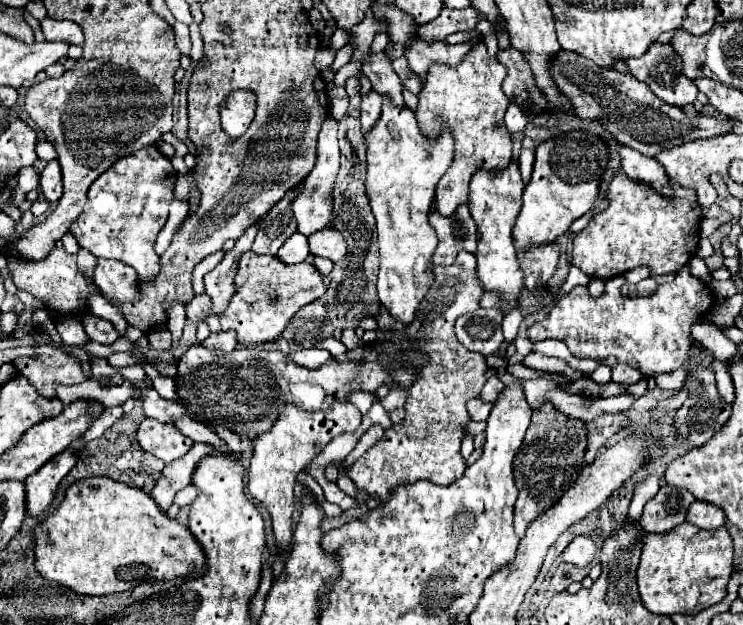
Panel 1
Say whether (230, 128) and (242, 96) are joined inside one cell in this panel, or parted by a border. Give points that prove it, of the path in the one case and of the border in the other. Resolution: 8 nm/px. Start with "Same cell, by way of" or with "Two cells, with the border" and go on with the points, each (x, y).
Same cell, by way of (235, 112)

